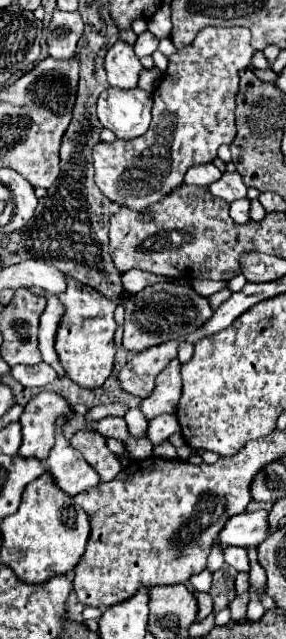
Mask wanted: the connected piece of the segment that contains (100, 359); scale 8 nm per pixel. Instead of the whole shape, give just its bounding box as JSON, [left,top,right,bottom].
[56,277,117,389]

